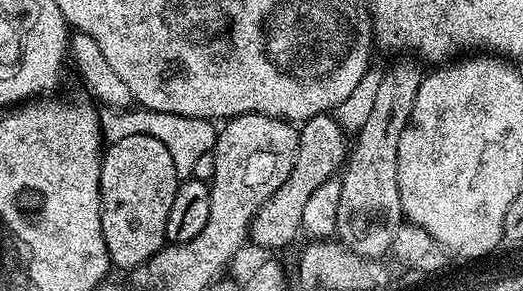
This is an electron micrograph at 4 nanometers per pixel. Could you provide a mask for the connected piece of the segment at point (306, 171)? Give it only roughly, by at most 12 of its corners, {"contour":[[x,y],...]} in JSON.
{"contour":[[332,113],[300,123],[291,176],[254,216],[251,242],[277,250],[311,192],[344,167],[350,139]]}

